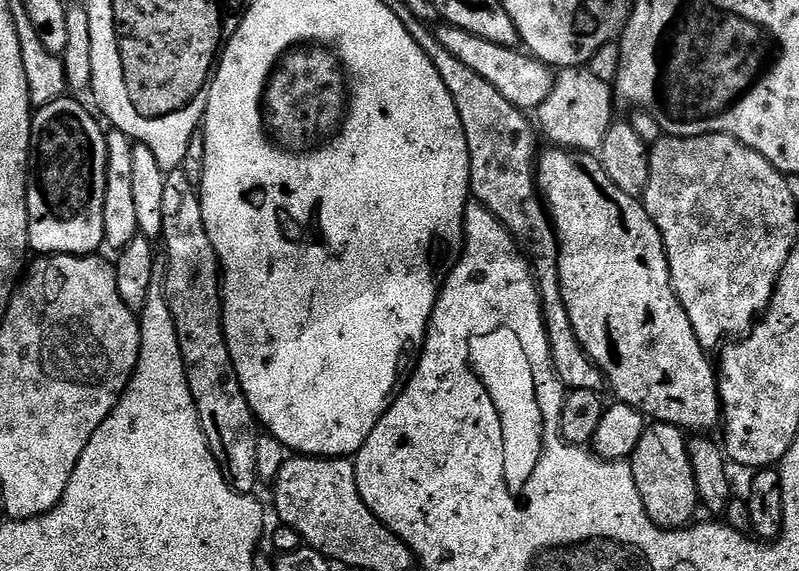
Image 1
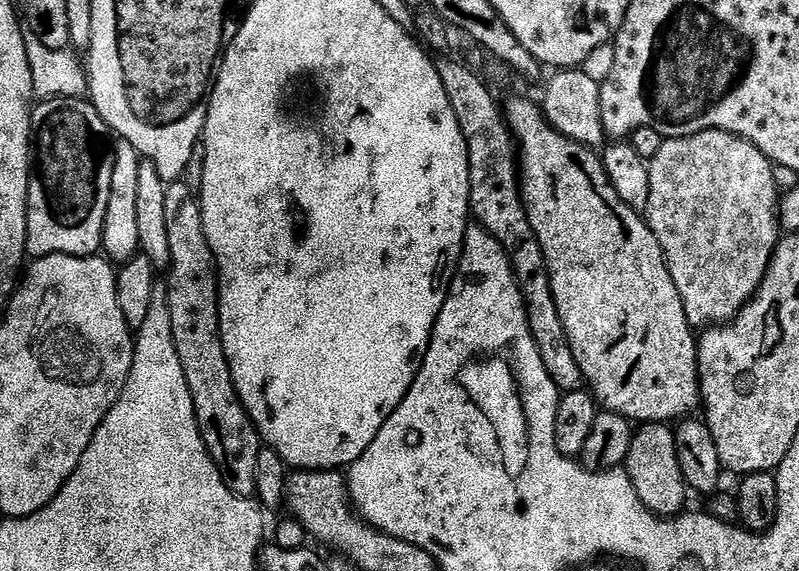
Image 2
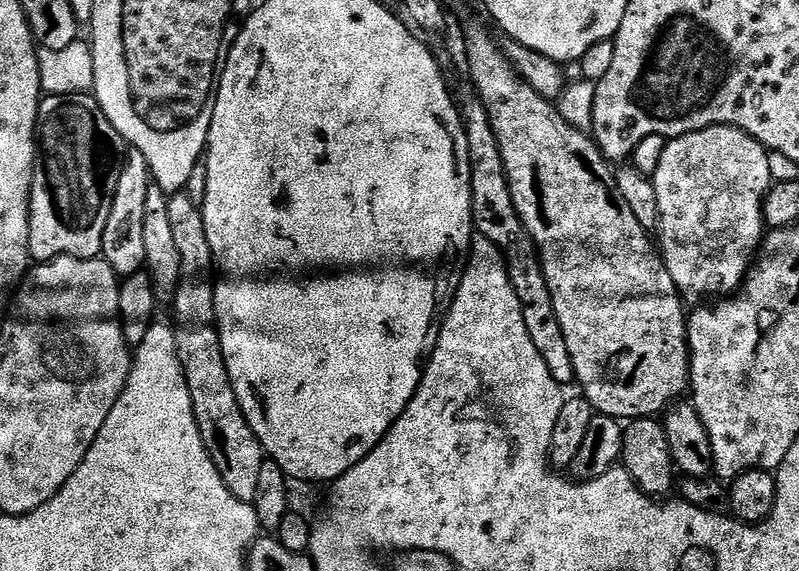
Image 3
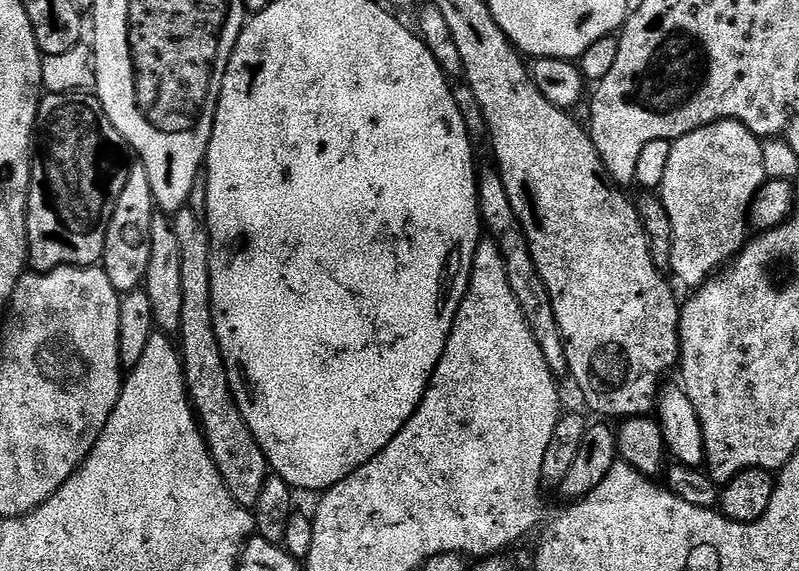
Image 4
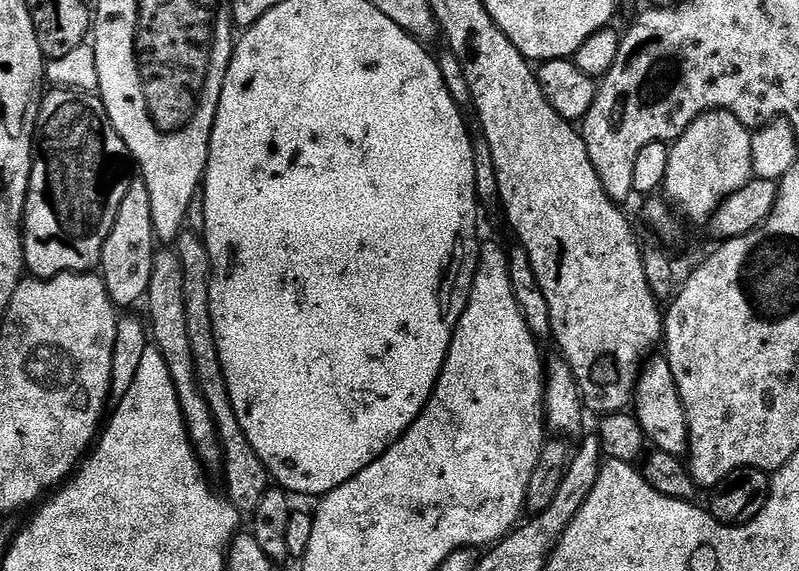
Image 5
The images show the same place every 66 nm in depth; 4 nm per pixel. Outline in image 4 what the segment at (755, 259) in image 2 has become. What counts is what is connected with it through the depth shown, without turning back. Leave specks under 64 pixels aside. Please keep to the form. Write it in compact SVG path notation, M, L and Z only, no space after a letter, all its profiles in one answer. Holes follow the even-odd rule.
M715 120L682 138L671 141L669 161L658 189L672 231L671 275L676 275L688 290L695 290L715 277L744 247L744 224L740 215L749 211L752 197L766 179L762 166L761 141L737 120Z

